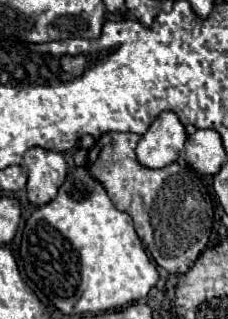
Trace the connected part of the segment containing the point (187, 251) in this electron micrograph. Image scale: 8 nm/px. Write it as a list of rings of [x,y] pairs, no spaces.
[[[105,133],[101,139],[95,141],[95,145],[89,151],[89,169],[93,171],[95,179],[101,179],[105,183],[105,189],[113,201],[113,205],[133,217],[137,235],[141,237],[143,245],[151,253],[151,257],[167,269],[169,273],[185,273],[199,253],[205,249],[209,235],[211,235],[211,219],[207,215],[207,203],[201,195],[199,185],[193,181],[193,171],[187,165],[179,165],[177,161],[163,167],[163,169],[145,169],[135,159],[135,147],[139,143],[137,133]]]

